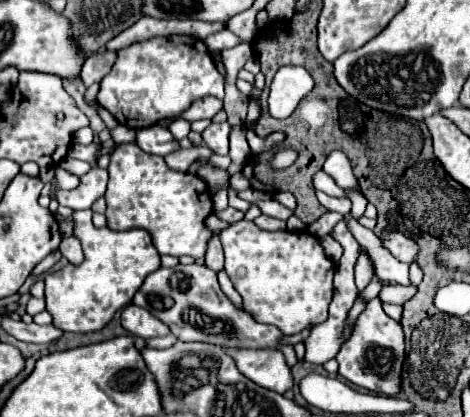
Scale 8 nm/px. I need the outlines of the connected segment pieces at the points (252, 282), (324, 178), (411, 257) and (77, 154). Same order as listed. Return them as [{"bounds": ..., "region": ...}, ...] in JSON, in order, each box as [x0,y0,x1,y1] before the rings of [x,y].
[{"bounds":[220,222,336,334],"region":[[[234,222],[220,232],[226,272],[242,296],[242,304],[258,322],[274,324],[284,334],[298,334],[306,326],[328,318],[336,264],[324,254],[320,240],[308,232],[266,232],[254,222]]]},{"bounds":[312,170,346,196],"region":[[[318,170],[318,172],[314,174],[312,182],[314,182],[314,188],[316,188],[316,190],[322,190],[322,192],[332,194],[332,196],[346,196],[344,190],[334,182],[334,178],[328,176],[324,170]]]},{"bounds":[382,232,418,264],"region":[[[390,232],[386,238],[382,238],[382,244],[402,262],[412,264],[416,260],[418,254],[418,246],[416,242],[412,242],[408,236],[404,236],[402,232]]]},{"bounds":[74,144,100,164],"region":[[[76,144],[74,146],[74,158],[78,158],[78,160],[84,160],[84,162],[88,162],[88,164],[96,164],[96,156],[98,156],[98,152],[100,152],[100,144],[88,144],[88,146],[82,146],[82,144]]]}]

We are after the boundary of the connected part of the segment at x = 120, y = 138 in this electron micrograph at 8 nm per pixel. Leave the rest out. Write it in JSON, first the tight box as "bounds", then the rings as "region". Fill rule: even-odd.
{"bounds":[112,126,136,144],"region":[[[116,126],[112,132],[112,138],[116,144],[122,144],[122,142],[136,142],[136,132],[128,126]]]}

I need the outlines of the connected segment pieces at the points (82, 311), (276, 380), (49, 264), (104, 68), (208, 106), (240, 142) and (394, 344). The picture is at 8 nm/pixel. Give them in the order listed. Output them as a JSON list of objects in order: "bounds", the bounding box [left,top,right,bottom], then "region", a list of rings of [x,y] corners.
[{"bounds":[44,210,160,332],"region":[[[90,210],[74,212],[74,232],[84,248],[84,262],[80,266],[64,266],[44,278],[46,282],[46,310],[54,318],[54,326],[68,332],[94,332],[106,326],[116,310],[132,300],[144,278],[160,268],[160,254],[146,230],[114,232],[110,228],[96,228]]]},{"bounds":[232,350,292,394],"region":[[[236,350],[232,352],[238,370],[262,388],[284,394],[292,388],[292,372],[278,350]]]},{"bounds":[31,250,62,276],"region":[[[54,250],[46,256],[31,272],[31,275],[39,276],[49,271],[60,259],[62,255],[59,250]]]},{"bounds":[80,52,116,88],"region":[[[98,52],[98,54],[92,54],[86,62],[84,62],[84,66],[82,66],[82,70],[80,70],[80,82],[88,88],[90,84],[94,84],[94,82],[100,82],[108,72],[110,72],[110,68],[112,68],[112,64],[114,64],[114,58],[116,58],[116,52]]]},{"bounds":[182,98,222,122],"region":[[[200,98],[196,100],[184,114],[182,118],[186,118],[188,122],[194,122],[194,120],[200,120],[200,118],[214,118],[214,114],[222,108],[222,100],[220,98]]]},{"bounds":[228,125,251,177],"region":[[[243,125],[232,126],[232,132],[229,134],[229,156],[232,156],[232,162],[228,167],[230,177],[233,174],[242,171],[243,166],[248,161],[251,150],[246,140],[246,130]]]},{"bounds":[338,298,404,396],"region":[[[378,298],[368,302],[366,310],[354,322],[352,336],[342,344],[338,352],[340,374],[362,388],[396,396],[400,392],[400,370],[404,362],[404,332],[398,322],[388,318]]]}]

